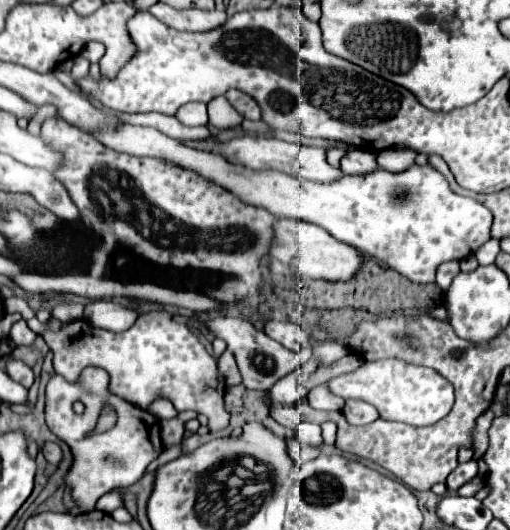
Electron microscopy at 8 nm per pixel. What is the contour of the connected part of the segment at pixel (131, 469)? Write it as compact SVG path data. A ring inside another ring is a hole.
M86 367L77 383L67 383L55 373L45 389L45 421L47 427L71 449L73 463L65 473L65 483L71 487L73 501L83 511L95 509L97 499L105 493L137 483L145 475L149 463L155 461L165 449L159 435L159 419L153 413L119 399L119 395L109 393L108 385L109 375L104 369ZM77 399L85 403L83 415L75 415L71 409ZM105 403L113 405L117 411L117 425L105 433L93 433L95 421Z

